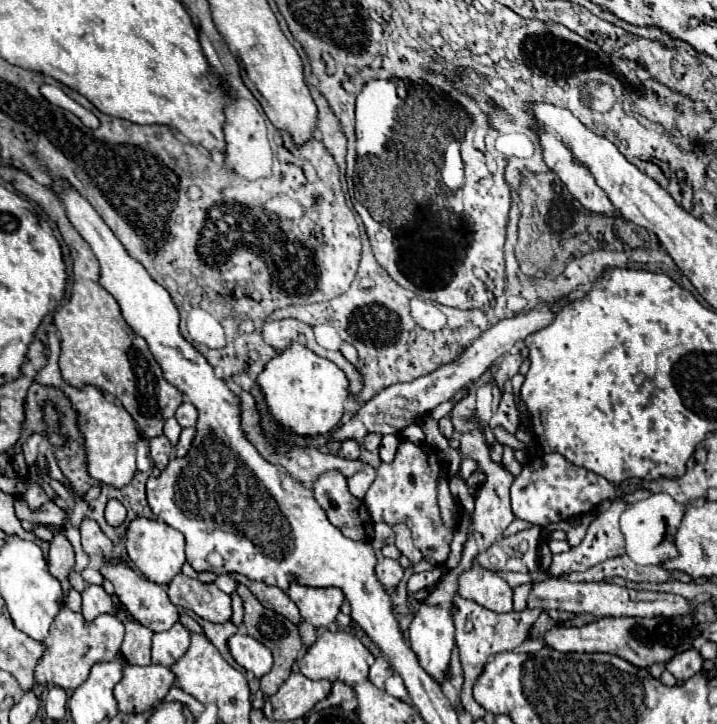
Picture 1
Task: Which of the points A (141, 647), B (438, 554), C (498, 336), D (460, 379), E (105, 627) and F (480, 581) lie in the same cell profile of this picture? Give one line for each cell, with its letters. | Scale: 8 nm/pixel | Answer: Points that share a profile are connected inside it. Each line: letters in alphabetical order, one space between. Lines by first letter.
A
B
C D
E
F

